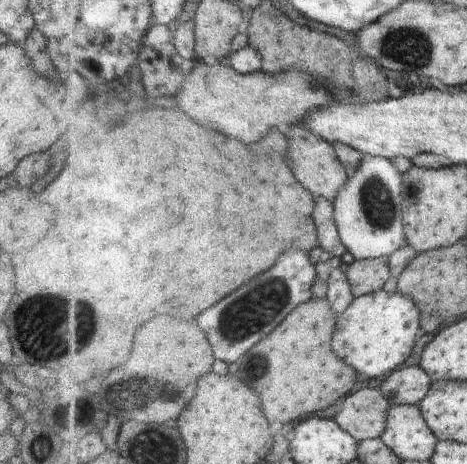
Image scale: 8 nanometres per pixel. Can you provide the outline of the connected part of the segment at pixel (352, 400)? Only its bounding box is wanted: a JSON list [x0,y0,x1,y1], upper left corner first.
[335,388,392,440]

